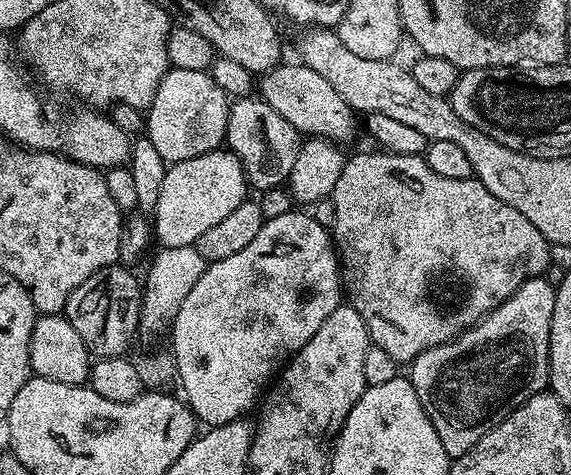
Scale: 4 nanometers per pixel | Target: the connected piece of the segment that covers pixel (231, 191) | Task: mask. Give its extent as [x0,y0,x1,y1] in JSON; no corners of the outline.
[151,147,247,249]

